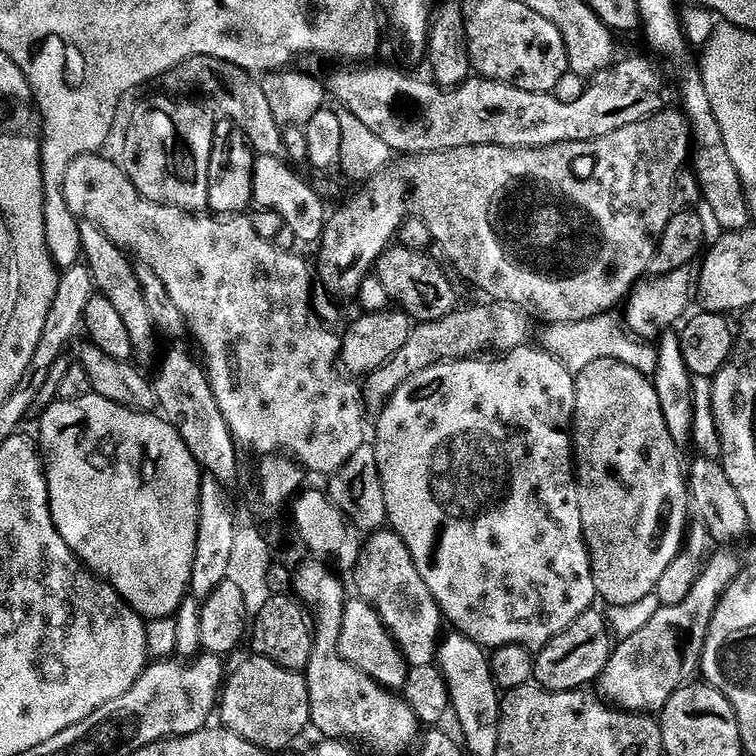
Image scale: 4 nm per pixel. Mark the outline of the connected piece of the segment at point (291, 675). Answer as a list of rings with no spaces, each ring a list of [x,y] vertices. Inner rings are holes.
[[[258,655],[251,659],[241,666],[240,673],[228,688],[228,694],[223,695],[223,723],[261,748],[288,748],[304,731],[309,731],[312,723],[308,681],[297,669],[278,661]]]

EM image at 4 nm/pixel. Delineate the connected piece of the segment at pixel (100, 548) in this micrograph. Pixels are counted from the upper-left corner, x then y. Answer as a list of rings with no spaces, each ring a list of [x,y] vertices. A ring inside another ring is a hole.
[[[87,394],[76,396],[73,400],[57,399],[49,403],[40,420],[39,443],[42,445],[43,455],[46,457],[46,471],[48,473],[48,493],[52,495],[52,511],[56,523],[60,525],[62,538],[66,538],[69,546],[76,551],[77,556],[92,569],[93,572],[115,584],[119,592],[145,617],[172,618],[177,615],[185,600],[189,599],[192,587],[192,571],[196,566],[196,551],[201,535],[201,485],[202,469],[197,454],[189,448],[181,436],[181,431],[175,423],[167,424],[159,420],[159,415],[150,412],[137,412],[135,408],[118,400],[107,400],[105,396]]]

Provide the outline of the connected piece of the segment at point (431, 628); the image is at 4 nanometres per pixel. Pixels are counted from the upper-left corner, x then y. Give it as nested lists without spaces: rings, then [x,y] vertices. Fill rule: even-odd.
[[[380,530],[375,533],[375,536],[377,536],[368,548],[371,553],[368,560],[368,580],[378,591],[384,592],[385,602],[392,607],[389,612],[386,612],[386,616],[394,625],[394,636],[407,659],[412,662],[413,660],[424,660],[420,662],[435,661],[437,659],[438,641],[442,636],[442,633],[440,634],[440,604],[436,601],[435,594],[428,589],[428,584],[424,581],[419,566],[416,565],[419,564],[417,557],[412,555],[412,551],[408,548],[404,537],[395,530],[384,531]]]

